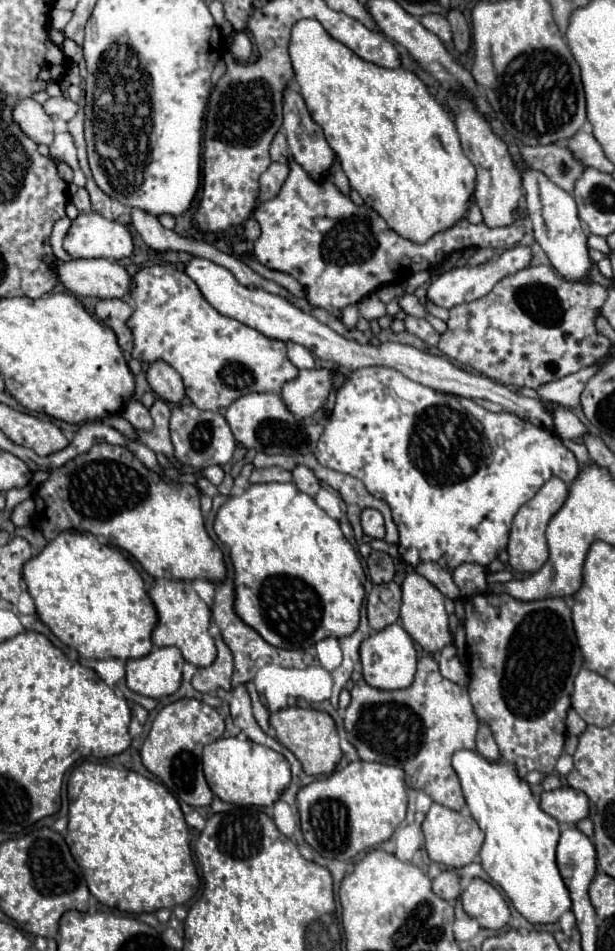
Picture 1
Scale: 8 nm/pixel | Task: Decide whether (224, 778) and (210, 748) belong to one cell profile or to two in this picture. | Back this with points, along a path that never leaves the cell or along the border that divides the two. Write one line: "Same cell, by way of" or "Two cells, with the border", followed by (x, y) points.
Same cell, by way of (213, 759)

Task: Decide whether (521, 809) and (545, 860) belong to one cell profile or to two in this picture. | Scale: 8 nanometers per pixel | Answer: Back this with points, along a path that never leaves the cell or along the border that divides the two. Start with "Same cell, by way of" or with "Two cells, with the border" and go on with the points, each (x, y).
Same cell, by way of (529, 835)

